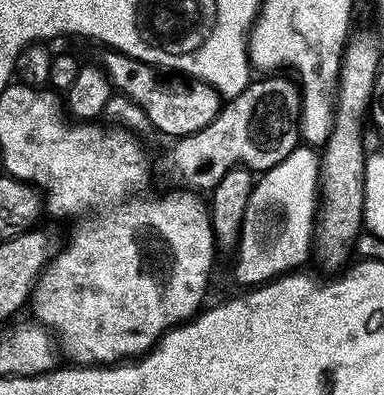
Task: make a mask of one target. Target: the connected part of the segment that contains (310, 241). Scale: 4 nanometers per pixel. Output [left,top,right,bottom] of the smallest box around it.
[237,147,321,287]

